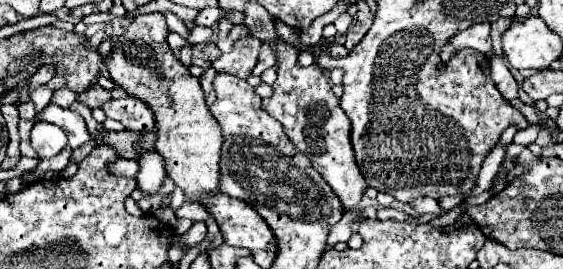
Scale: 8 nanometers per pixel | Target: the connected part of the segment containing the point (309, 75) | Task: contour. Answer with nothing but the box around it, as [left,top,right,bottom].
[262,43,368,211]

